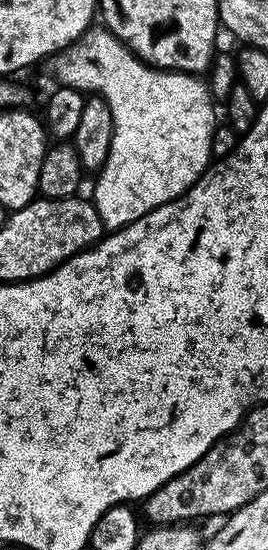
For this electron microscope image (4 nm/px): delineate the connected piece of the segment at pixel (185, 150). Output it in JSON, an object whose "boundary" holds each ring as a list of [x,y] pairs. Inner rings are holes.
{"boundary":[[[102,25],[87,29],[80,40],[57,52],[52,61],[57,84],[85,93],[98,93],[99,98],[110,105],[110,117],[114,117],[110,153],[104,168],[95,176],[96,188],[90,194],[91,202],[96,204],[96,212],[105,228],[125,227],[138,221],[138,217],[146,217],[146,213],[158,209],[158,205],[166,205],[184,195],[197,183],[201,173],[208,170],[212,159],[210,141],[218,126],[218,119],[212,108],[212,91],[201,76],[188,75],[185,71],[164,71],[144,63]]]}

